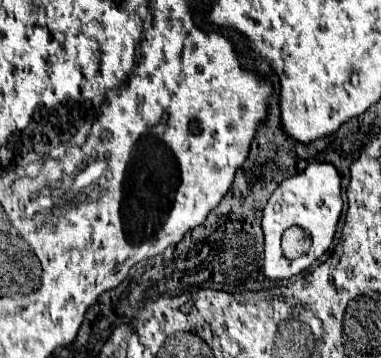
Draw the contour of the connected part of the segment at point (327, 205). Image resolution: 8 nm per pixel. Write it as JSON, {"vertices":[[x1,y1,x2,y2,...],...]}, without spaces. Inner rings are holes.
{"vertices":[[314,162,304,172,286,178,268,198,262,210,262,232,264,232,264,274,270,280,292,278,304,272,314,260,318,260,324,252,328,252,332,238,336,234,336,224,342,212,342,188,340,188,340,174,328,162],[294,224,302,224,302,228,310,228,312,246,308,254,300,260,286,260,280,248,282,232]]}

